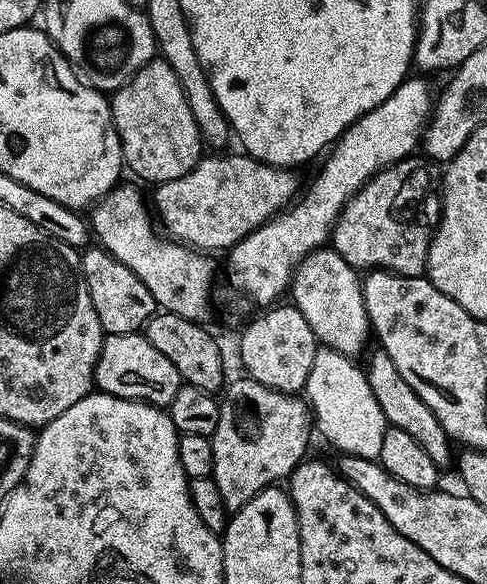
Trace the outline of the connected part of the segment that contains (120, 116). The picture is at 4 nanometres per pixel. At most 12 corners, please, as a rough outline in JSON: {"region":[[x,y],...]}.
{"region":[[167,61],[110,94],[123,160],[143,181],[181,179],[204,156]]}

